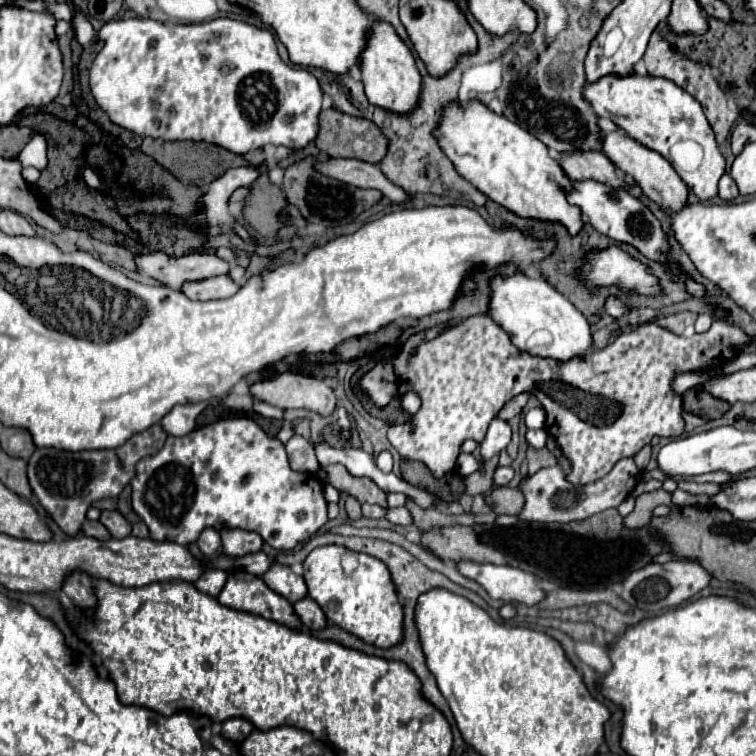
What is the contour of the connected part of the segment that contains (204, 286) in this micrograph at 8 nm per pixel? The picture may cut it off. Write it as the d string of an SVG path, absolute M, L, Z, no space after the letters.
M217 275L203 281L193 281L183 285L183 293L193 301L227 299L239 291L239 285L229 275Z

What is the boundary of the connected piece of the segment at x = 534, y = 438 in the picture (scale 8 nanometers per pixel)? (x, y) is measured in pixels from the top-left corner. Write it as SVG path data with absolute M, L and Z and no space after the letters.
M529 429L525 439L533 449L543 449L547 443L547 433L543 429Z

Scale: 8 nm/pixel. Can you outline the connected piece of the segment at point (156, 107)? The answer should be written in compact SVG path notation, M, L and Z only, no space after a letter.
M167 15L167 19L163 22L154 19L115 19L115 21L109 21L109 23L103 25L103 29L99 31L99 37L105 41L105 45L99 51L99 55L95 57L95 61L89 69L91 93L97 101L97 105L109 115L109 119L123 129L129 129L129 131L133 131L141 137L161 137L165 141L177 141L177 139L205 141L205 143L211 143L211 145L219 145L219 147L223 147L231 153L239 153L239 155L261 149L267 143L285 145L285 147L291 147L291 149L301 149L317 137L323 91L321 91L317 79L309 71L289 67L281 61L281 57L277 55L275 39L267 29L259 29L259 27L249 25L249 23L233 21L233 19L215 19L215 21L207 21L207 23L180 24L179 20L170 20L169 15Z

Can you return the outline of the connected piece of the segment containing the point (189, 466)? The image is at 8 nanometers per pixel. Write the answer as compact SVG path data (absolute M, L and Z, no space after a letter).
M245 417L221 419L185 437L169 437L157 455L143 457L131 481L133 511L147 523L151 539L189 545L205 527L239 527L255 531L275 549L289 551L317 533L327 521L323 483L313 473L291 471L285 445L269 437L255 421Z

